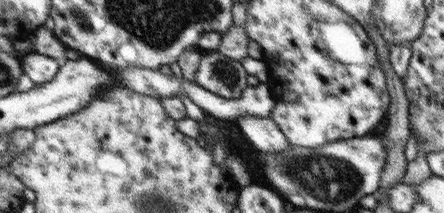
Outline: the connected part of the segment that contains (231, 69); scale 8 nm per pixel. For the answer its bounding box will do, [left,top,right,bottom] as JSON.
[196,51,249,98]

